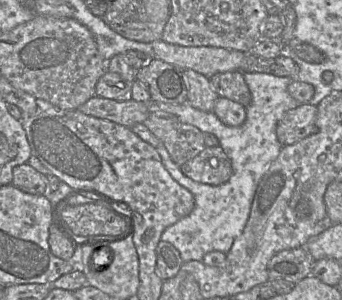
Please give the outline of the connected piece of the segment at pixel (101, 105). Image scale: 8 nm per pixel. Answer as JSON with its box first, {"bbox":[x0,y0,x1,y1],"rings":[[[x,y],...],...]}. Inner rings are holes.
{"bbox":[77,96,152,128],"rings":[[[94,96],[77,109],[86,115],[106,119],[131,128],[135,124],[143,124],[149,117],[152,113],[149,109],[152,102],[152,100],[141,102],[132,99],[116,101]]]}

